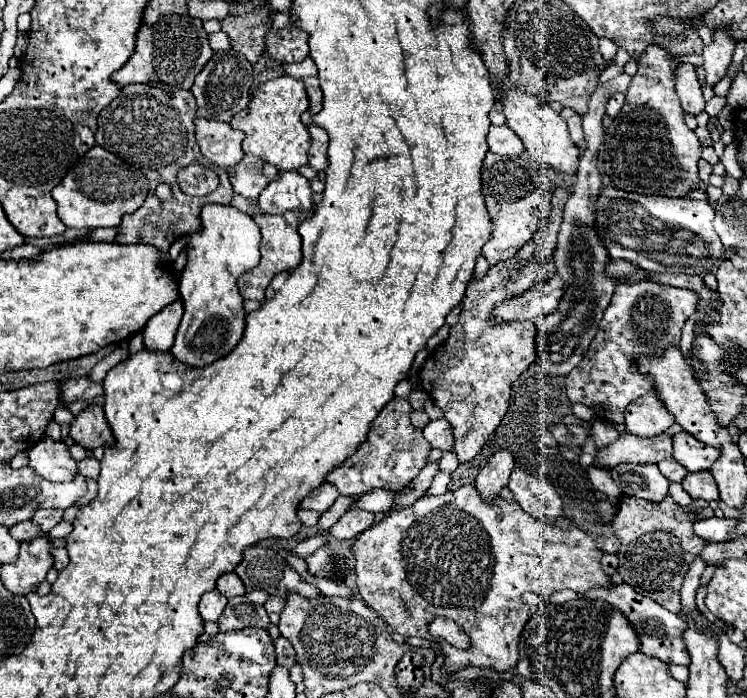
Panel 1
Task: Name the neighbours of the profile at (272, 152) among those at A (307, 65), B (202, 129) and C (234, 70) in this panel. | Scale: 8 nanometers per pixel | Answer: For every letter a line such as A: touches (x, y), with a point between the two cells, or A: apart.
A: touches (294, 77)
B: touches (243, 135)
C: touches (243, 107)

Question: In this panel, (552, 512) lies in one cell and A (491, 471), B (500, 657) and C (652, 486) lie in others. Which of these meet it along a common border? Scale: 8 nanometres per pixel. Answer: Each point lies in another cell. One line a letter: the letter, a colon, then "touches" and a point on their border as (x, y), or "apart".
A: touches (509, 477)
B: touches (535, 517)
C: apart

